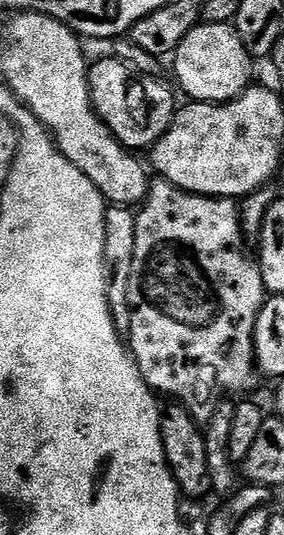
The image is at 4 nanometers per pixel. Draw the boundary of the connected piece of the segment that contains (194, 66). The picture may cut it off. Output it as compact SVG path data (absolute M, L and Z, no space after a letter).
M199 23L182 38L176 47L176 80L180 83L179 91L188 95L192 102L205 104L222 104L226 100L235 100L249 87L252 76L254 57L242 46L242 38L236 33L232 24Z

